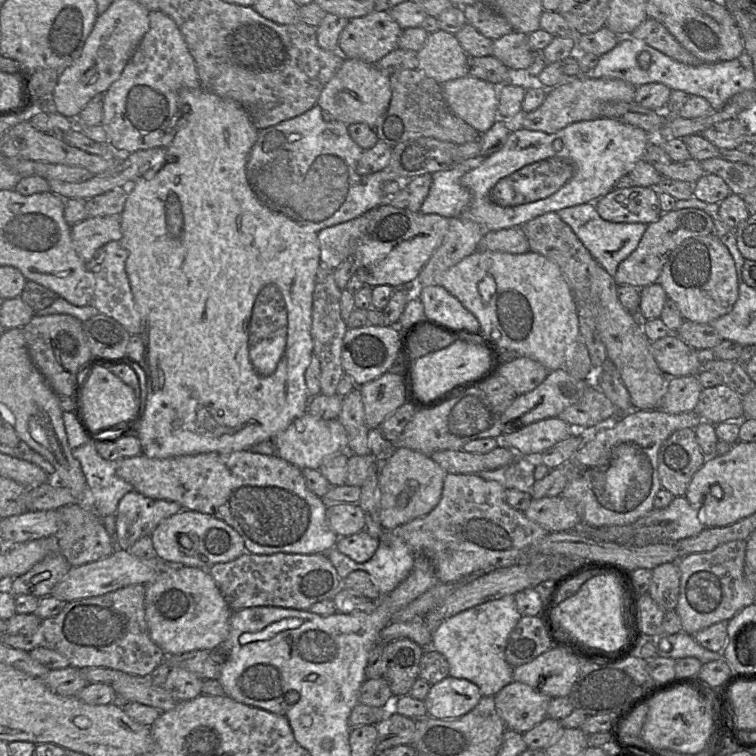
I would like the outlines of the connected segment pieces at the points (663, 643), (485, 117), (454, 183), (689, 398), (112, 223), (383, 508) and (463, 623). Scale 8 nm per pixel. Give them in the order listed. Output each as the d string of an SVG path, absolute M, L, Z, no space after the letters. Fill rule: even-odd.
M680 631L675 634L662 635L657 649L657 656L672 659L694 657L702 664L722 658L722 653L712 652L701 646L693 636Z
M469 75L442 84L450 110L480 134L489 130L499 118L498 88Z
M480 155L459 161L451 169L432 173L432 184L419 212L459 217L471 202L471 194L461 184L461 178L485 159L486 156Z
M697 375L669 378L659 409L672 414L694 412L702 390Z
M119 216L87 217L71 227L71 238L78 255L88 263L104 245L121 240Z
M405 447L395 449L384 465L378 481L379 516L383 531L428 514L440 501L446 471L430 456Z
M507 595L497 600L479 604L462 611L441 622L434 630L429 648L442 654L449 664L449 676L466 679L478 686L485 697L494 697L503 687L513 681L513 667L505 659L505 649L508 637L516 624L522 618L514 595Z

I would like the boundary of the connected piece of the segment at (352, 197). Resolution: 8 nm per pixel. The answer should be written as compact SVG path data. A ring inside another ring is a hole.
M316 104L310 110L305 113L296 116L294 118L284 120L274 126L268 127L266 129L258 130L258 135L255 144L253 145L248 160L246 164L246 178L251 188L252 192L268 209L284 214L290 219L294 220L300 225L307 226L311 228L313 231L318 233L320 230L334 226L348 220L352 220L368 210L382 204L386 201L386 197L383 194L382 186L387 181L402 181L406 183L408 181L407 178L403 178L399 175L394 174L389 169L384 169L375 173L361 175L357 172L356 166L357 163L363 153L363 149L350 137L348 132L348 125L339 122L339 121L331 121L326 122L322 118L322 109Z

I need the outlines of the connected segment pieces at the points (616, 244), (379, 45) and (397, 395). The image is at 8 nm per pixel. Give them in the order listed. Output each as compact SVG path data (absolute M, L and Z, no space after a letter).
M590 202L560 209L557 214L612 277L615 276L618 265L636 249L648 226L644 223L606 221L598 214L595 204Z
M374 10L370 14L353 18L342 30L338 39L338 52L346 59L357 59L376 64L384 56L398 48L398 40L403 29L388 11Z
M386 372L359 387L364 406L365 422L369 429L381 423L404 401L404 387L401 374Z

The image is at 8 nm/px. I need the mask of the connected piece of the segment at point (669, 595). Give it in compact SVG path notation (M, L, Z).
M677 562L660 564L652 569L648 593L665 612L675 610L680 591L680 571Z

